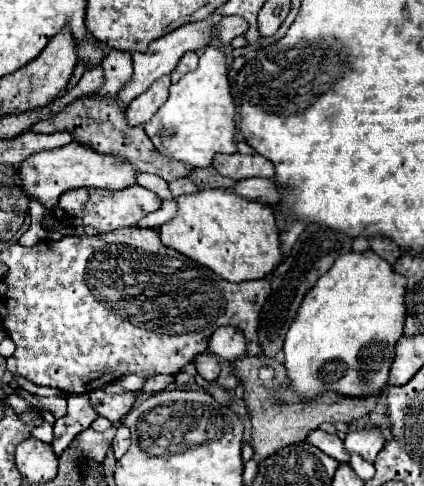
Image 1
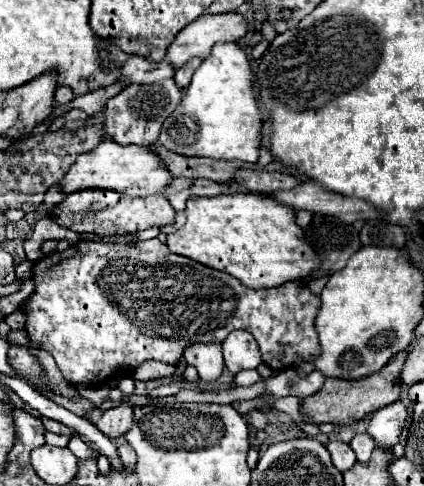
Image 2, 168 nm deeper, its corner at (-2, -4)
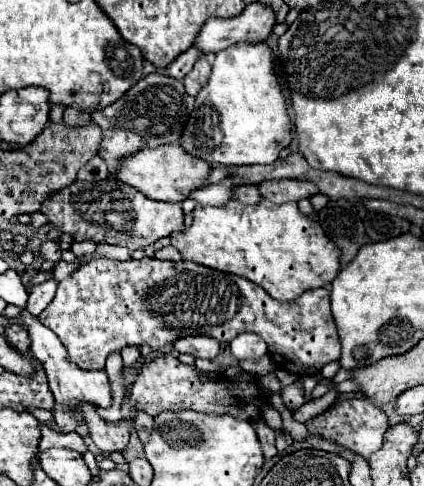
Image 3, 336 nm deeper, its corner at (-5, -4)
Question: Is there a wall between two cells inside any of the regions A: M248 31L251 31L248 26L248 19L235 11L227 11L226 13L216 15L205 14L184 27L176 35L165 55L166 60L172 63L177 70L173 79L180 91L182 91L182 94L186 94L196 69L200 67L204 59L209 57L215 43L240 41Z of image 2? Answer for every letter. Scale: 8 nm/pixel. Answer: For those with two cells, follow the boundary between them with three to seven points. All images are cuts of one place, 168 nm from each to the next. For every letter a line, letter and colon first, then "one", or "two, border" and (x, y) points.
A: two, border (203, 59), (198, 56), (192, 56), (176, 69)

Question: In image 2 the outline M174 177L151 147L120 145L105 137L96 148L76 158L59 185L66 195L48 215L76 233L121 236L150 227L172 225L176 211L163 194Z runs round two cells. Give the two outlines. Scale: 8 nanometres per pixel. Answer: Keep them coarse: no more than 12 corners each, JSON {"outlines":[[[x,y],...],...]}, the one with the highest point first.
{"outlines":[[[105,137],[59,185],[132,197],[163,194],[173,179],[151,147]],[[102,188],[66,194],[48,211],[78,234],[121,236],[172,225],[164,194]]]}

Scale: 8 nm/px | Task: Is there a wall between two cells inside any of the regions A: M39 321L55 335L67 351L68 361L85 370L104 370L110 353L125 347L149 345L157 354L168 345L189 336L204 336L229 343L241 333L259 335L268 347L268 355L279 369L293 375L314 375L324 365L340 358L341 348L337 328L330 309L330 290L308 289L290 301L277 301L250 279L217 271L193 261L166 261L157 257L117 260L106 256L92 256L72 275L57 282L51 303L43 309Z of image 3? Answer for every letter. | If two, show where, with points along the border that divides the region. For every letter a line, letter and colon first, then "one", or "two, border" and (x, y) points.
A: one

